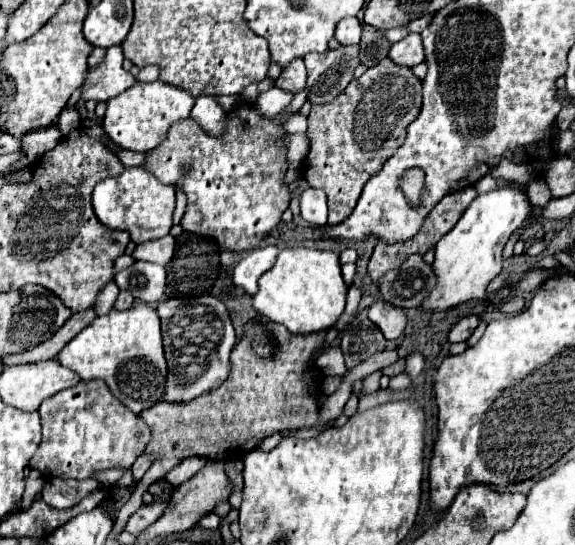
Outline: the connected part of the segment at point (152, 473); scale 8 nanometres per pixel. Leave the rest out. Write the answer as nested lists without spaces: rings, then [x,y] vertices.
[[[256,318],[254,322],[264,324],[272,334],[272,340],[276,342],[276,352],[272,358],[254,356],[250,338],[244,336],[242,342],[232,350],[230,378],[220,386],[216,398],[206,394],[190,404],[158,402],[152,408],[140,412],[140,418],[152,430],[146,450],[160,454],[162,460],[152,464],[134,492],[146,492],[152,482],[164,478],[184,458],[202,456],[206,460],[236,460],[244,458],[258,446],[258,442],[274,432],[316,426],[318,378],[310,368],[310,358],[322,346],[324,332],[292,334],[284,326],[266,322],[262,318]]]

